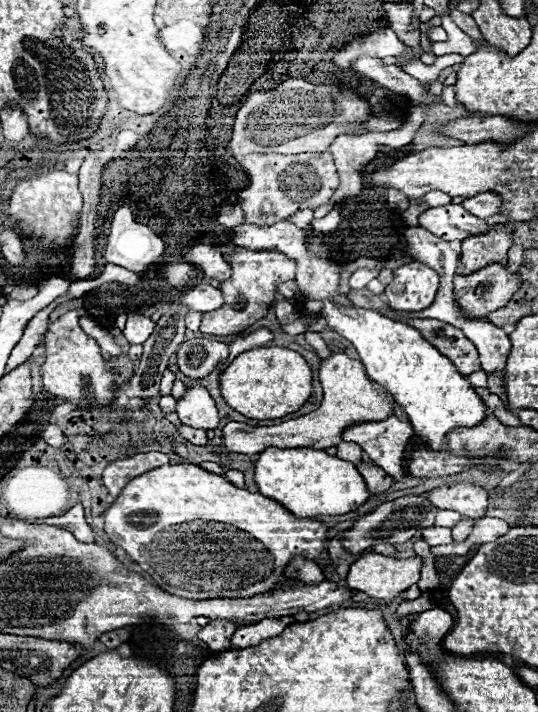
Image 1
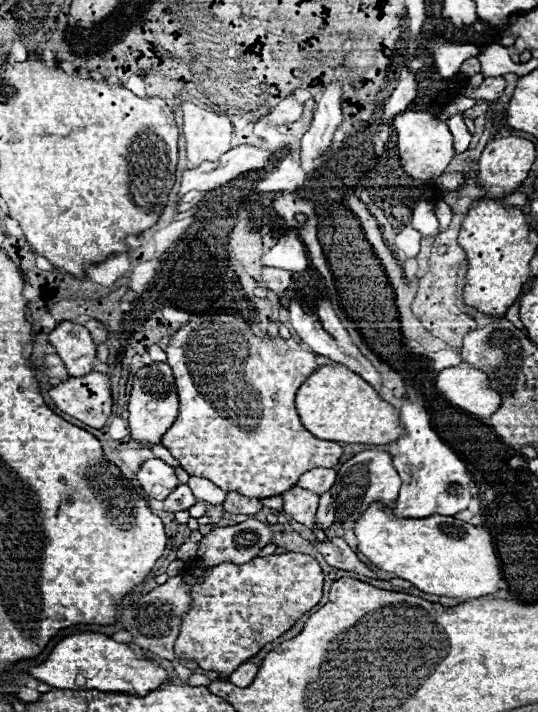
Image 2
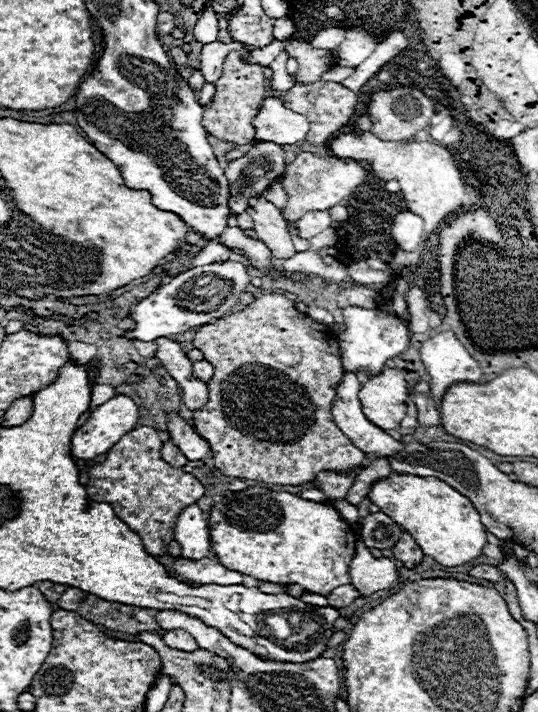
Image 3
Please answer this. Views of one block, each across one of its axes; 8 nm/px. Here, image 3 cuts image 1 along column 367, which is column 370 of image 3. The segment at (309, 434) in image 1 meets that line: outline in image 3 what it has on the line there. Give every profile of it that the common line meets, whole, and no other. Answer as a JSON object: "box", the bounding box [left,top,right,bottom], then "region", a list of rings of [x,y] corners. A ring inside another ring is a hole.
{"box":[360,368,408,430],"region":[[[384,368],[378,376],[368,376],[360,388],[364,414],[378,428],[396,430],[406,416],[408,382],[396,368]]]}

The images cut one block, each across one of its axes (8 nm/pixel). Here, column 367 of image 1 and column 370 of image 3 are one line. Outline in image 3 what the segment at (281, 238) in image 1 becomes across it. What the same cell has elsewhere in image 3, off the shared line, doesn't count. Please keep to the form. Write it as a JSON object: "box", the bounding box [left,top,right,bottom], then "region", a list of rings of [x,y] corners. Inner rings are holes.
{"box":[338,306,410,374],"region":[[[348,306],[342,310],[344,314],[344,328],[338,332],[338,344],[340,344],[340,358],[344,370],[356,370],[366,368],[370,374],[378,374],[384,368],[384,362],[400,352],[404,352],[410,344],[410,330],[408,324],[392,314],[382,314],[380,310],[372,308],[356,308]]]}

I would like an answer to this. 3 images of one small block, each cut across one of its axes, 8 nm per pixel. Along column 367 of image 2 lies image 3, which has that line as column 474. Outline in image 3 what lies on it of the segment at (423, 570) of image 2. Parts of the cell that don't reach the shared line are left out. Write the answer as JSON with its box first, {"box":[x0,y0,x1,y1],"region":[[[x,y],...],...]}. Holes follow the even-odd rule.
{"box":[368,474,486,566],"region":[[[392,474],[372,484],[368,500],[378,506],[380,512],[392,516],[392,520],[400,524],[404,532],[414,536],[416,544],[426,552],[426,556],[432,556],[442,566],[460,566],[482,554],[486,530],[478,512],[466,496],[438,478]]]}

